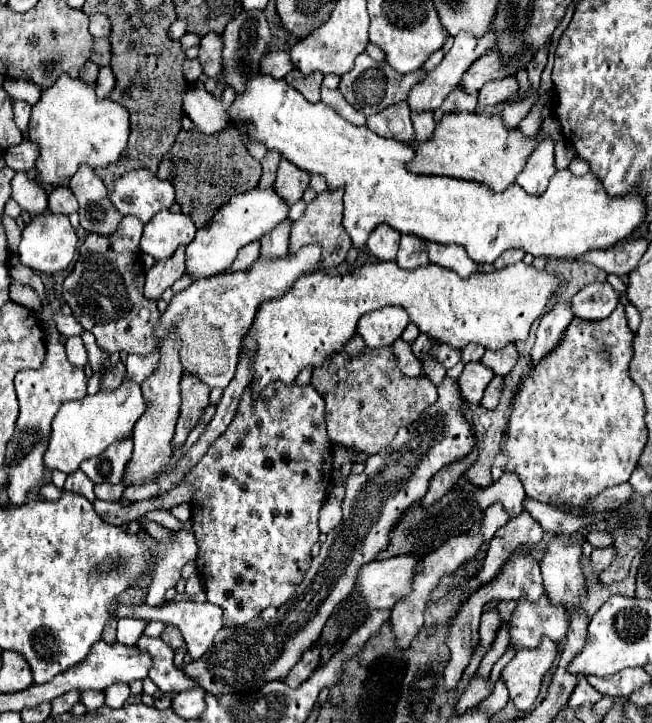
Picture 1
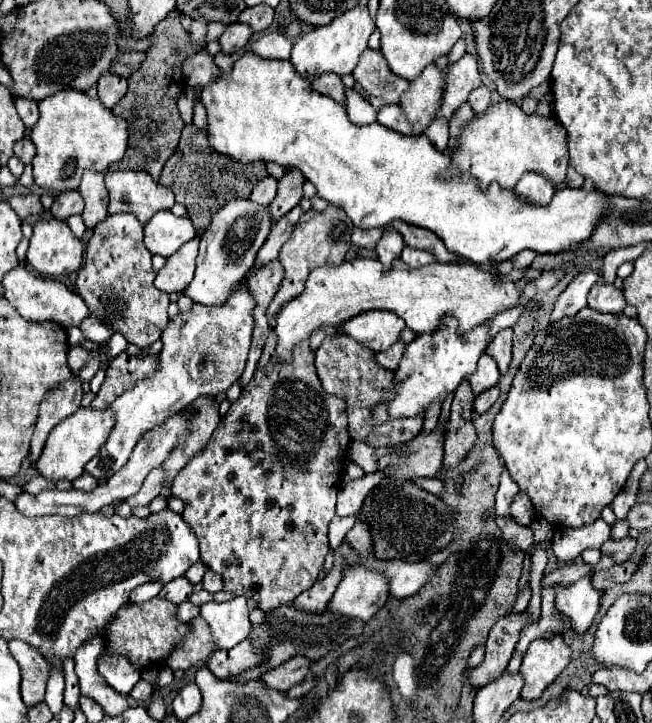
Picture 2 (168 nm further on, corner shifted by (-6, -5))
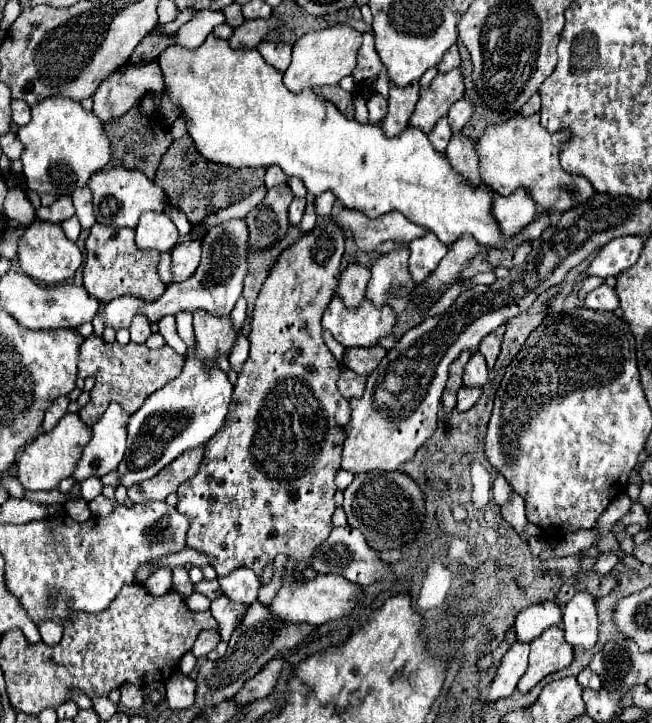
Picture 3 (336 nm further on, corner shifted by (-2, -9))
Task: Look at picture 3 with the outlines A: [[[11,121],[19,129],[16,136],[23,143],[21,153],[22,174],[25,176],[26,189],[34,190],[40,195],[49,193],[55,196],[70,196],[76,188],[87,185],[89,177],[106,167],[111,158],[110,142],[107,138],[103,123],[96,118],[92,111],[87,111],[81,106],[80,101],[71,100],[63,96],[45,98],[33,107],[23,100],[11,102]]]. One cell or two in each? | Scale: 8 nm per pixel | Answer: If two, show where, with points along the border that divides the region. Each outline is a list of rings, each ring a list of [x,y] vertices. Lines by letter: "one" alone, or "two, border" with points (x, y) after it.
A: two, border (31, 107), (30, 118), (19, 127)

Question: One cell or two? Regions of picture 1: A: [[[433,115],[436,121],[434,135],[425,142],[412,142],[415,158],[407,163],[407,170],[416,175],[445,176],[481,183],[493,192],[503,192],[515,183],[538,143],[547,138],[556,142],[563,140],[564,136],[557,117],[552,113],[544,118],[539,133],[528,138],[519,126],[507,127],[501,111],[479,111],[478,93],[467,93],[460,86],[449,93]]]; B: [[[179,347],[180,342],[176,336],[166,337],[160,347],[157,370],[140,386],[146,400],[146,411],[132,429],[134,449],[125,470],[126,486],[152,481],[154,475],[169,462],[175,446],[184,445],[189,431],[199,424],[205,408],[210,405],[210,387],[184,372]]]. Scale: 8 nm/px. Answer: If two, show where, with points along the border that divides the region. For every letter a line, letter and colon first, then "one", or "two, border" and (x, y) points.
A: two, border (478, 110), (449, 112), (436, 122)
B: two, border (184, 372), (179, 382), (179, 414), (170, 440), (170, 445), (173, 448)

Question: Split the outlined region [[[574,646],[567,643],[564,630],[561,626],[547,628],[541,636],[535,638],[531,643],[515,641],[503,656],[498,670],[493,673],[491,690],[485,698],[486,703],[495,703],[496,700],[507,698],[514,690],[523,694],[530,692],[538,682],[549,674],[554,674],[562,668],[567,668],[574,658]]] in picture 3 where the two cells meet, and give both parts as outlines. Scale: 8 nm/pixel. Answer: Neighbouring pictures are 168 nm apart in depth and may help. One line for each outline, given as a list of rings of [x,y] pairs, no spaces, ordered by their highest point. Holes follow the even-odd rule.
[[[561,626],[547,628],[530,643],[528,667],[519,679],[516,690],[527,694],[549,674],[567,668],[574,658],[574,649],[566,642]]]
[[[515,641],[503,656],[498,670],[493,673],[491,690],[485,698],[486,703],[495,703],[496,700],[507,698],[517,689],[517,683],[528,667],[530,643]]]

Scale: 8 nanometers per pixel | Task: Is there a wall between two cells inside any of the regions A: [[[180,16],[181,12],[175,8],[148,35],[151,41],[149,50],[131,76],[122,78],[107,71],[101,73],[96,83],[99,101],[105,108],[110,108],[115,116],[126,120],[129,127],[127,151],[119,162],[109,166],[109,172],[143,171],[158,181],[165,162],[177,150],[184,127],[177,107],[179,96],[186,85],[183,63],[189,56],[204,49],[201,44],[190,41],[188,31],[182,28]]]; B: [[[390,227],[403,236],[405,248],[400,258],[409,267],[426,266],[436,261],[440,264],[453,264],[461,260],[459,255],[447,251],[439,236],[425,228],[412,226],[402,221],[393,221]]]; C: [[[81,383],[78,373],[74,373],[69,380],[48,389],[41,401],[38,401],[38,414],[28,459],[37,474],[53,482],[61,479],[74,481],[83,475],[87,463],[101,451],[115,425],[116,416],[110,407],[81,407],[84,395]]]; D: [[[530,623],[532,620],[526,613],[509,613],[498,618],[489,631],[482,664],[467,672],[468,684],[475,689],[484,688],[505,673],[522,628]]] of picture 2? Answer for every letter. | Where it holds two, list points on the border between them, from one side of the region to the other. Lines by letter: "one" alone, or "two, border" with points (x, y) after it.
A: two, border (126, 78), (127, 90), (110, 108)
B: two, border (405, 245), (428, 251), (436, 260)
C: two, border (80, 407), (67, 415), (51, 430), (40, 452), (40, 456), (36, 460), (35, 467)
D: one

